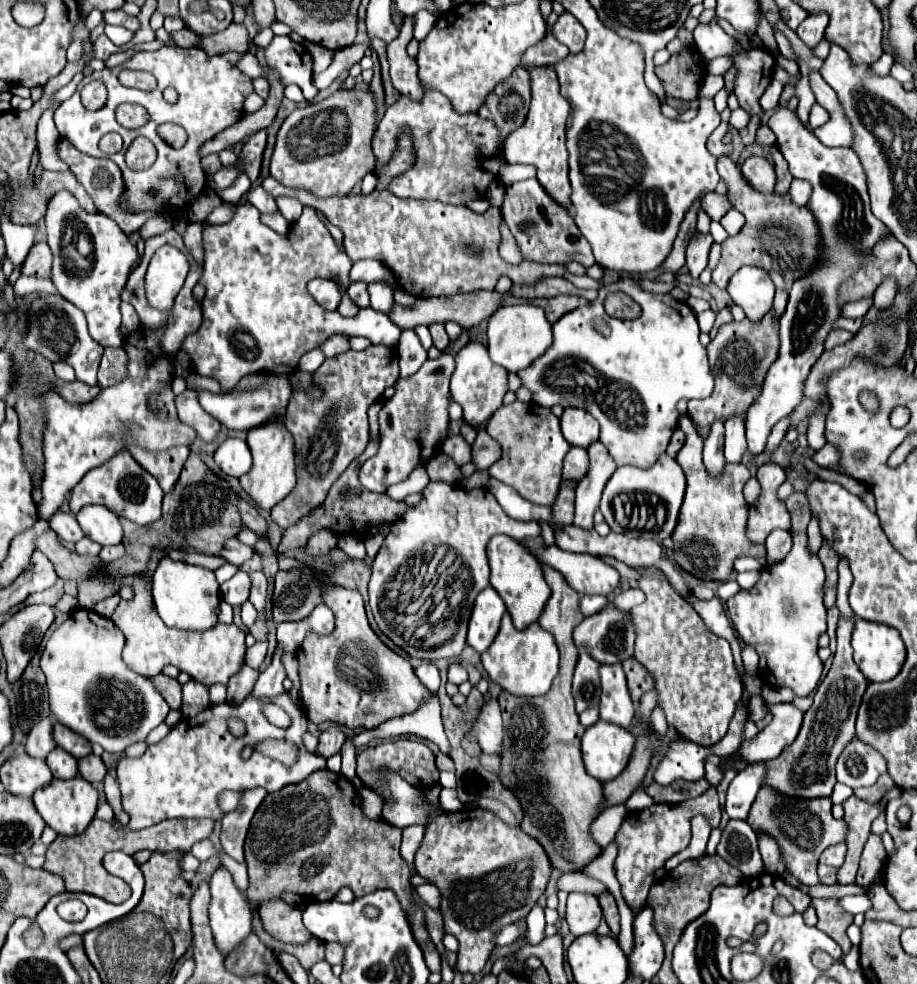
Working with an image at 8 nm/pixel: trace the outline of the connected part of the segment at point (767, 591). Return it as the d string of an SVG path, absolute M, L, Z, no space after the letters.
M790 531L792 533L792 549L790 553L766 569L760 571L760 579L754 587L738 591L734 597L726 601L728 615L738 631L738 637L744 645L750 645L758 657L760 667L758 673L768 685L776 687L790 687L798 697L810 695L822 675L822 661L818 657L818 639L826 631L826 607L824 607L824 567L816 553L808 549L808 535L804 531Z

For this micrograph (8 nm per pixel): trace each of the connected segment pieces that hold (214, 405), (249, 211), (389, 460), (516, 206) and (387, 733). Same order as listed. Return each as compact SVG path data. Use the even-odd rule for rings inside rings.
M266 375L266 381L260 387L244 389L244 391L232 391L228 395L214 395L210 391L198 391L200 405L210 415L214 415L222 425L226 425L230 429L240 429L240 431L248 431L252 427L258 427L258 425L266 423L272 415L286 409L290 395L292 395L292 391L290 391L288 375Z
M244 203L238 205L228 223L204 227L204 273L200 277L200 283L206 287L206 295L202 299L204 319L200 329L196 333L190 333L182 341L182 351L188 353L190 371L216 379L222 391L232 391L232 387L236 387L242 377L252 373L292 373L304 353L318 347L324 339L336 333L364 335L372 343L384 343L388 347L394 347L398 343L402 329L388 319L387 315L392 311L394 299L392 289L384 283L368 285L370 306L361 308L354 317L342 317L338 311L324 311L318 307L316 301L312 301L312 295L308 293L306 285L314 277L336 279L343 289L352 284L349 272L353 262L344 253L344 247L338 245L342 241L342 233L326 217L322 217L322 221L318 219L312 207L304 207L300 219L294 221L284 235L280 235L260 221L260 211L254 205Z
M442 353L438 359L428 359L412 377L398 379L396 391L390 399L386 399L380 411L380 449L374 457L370 457L360 469L360 483L372 493L384 493L390 485L406 481L410 473L418 467L424 467L442 447L442 435L448 429L448 405L450 405L450 377L454 373L454 353Z
M526 179L520 183L506 185L506 199L502 205L502 219L512 231L520 253L526 261L534 263L562 263L568 265L572 261L582 263L584 267L592 267L596 261L592 257L590 245L584 241L582 233L576 229L576 223L566 207L554 201L546 189L542 189L538 179Z
M432 693L414 713L400 715L396 719L388 719L386 723L378 725L376 729L362 729L354 745L360 747L364 743L370 743L372 739L384 739L384 737L396 737L396 735L418 735L424 739L434 741L442 753L450 753L450 743L446 739L442 719L440 719L440 701L438 695Z

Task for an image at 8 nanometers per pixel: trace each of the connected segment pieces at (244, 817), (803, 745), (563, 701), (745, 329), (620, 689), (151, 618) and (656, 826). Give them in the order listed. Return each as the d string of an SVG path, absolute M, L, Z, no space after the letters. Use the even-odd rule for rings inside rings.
M260 787L244 791L244 797L238 809L232 813L226 813L226 817L222 819L222 833L220 833L222 849L226 851L226 855L230 855L236 861L244 861L244 839L246 839L250 821L264 797L266 793Z
M840 615L838 621L838 649L834 653L832 667L826 675L826 679L818 685L814 703L804 715L802 729L792 745L780 753L780 757L766 761L766 777L762 781L764 787L770 787L772 791L786 795L786 797L798 797L798 799L820 799L830 797L832 787L836 783L834 765L846 743L854 737L854 721L856 711L860 707L862 695L868 687L868 679L862 675L858 665L852 659L852 647L850 647L850 635L854 629L854 621Z
M542 565L542 569L552 595L538 623L556 639L560 649L560 671L552 681L550 691L542 697L516 697L508 691L500 693L504 745L500 753L502 767L498 777L502 785L518 797L524 811L520 827L544 847L552 869L574 873L584 871L602 855L602 845L592 839L590 825L600 815L604 789L602 783L588 775L584 767L580 739L586 729L580 725L572 697L572 673L578 661L578 649L572 641L572 631L584 619L578 609L580 595L568 587L556 569L546 565Z
M774 311L764 315L764 319L758 323L744 319L744 321L732 321L722 325L718 329L718 335L708 345L708 353L722 353L722 357L718 355L716 367L714 367L716 369L714 393L702 401L696 401L696 399L688 401L688 415L696 431L710 429L714 421L726 421L726 417L732 417L732 415L744 417L752 401L760 397L764 377L772 361L776 361L778 351L780 351L780 331L778 331L778 317ZM726 369L730 369L730 375L726 373Z
M622 663L600 665L600 677L602 677L600 719L628 729L634 719L634 703L626 689Z
M124 575L120 577L120 587L124 585L130 585L136 595L130 603L124 601L120 603L112 621L126 637L126 647L122 657L132 671L140 675L144 673L158 675L162 673L164 665L174 665L180 671L186 671L192 679L210 687L214 683L228 683L228 679L244 665L244 651L246 651L244 629L236 627L234 623L230 625L216 623L212 629L206 631L182 631L166 627L156 613L148 579L144 575Z
M710 787L704 795L700 795L696 799L676 803L676 805L654 803L650 809L630 813L624 819L620 831L616 833L618 857L616 857L614 869L616 869L616 877L622 885L622 895L628 903L628 907L632 909L632 913L638 913L644 907L648 891L654 883L654 873L660 867L664 867L666 859L670 859L672 855L676 855L678 851L682 851L688 845L688 841L690 841L690 819L694 815L704 815L712 829L716 829L720 825L722 809L714 787Z

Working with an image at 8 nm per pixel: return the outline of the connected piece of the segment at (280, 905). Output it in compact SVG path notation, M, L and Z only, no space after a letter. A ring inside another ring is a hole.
M274 901L264 905L260 913L262 913L264 929L268 929L268 933L272 933L276 939L280 937L280 941L304 943L312 937L308 929L302 925L300 919L302 907L296 909L292 905L286 905L284 901Z

